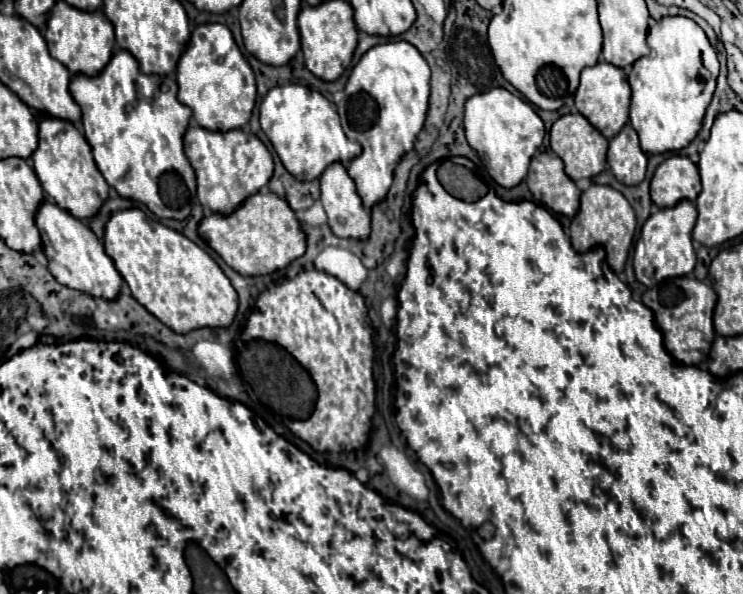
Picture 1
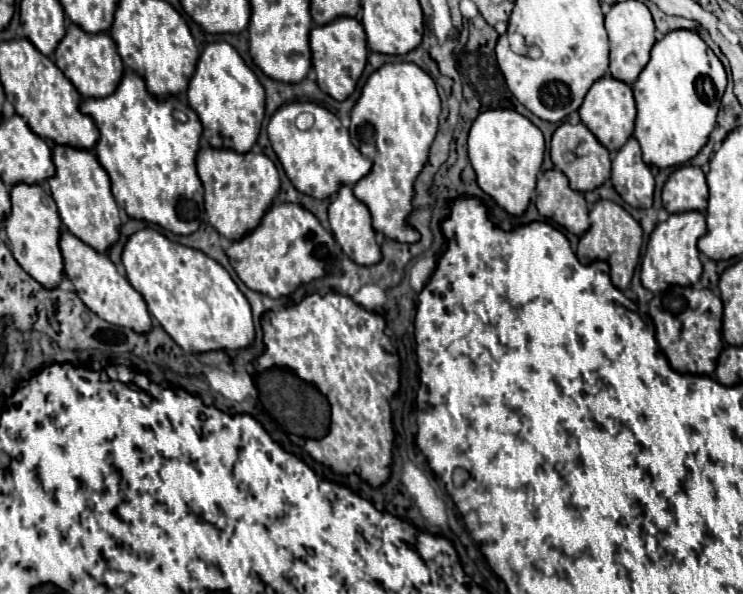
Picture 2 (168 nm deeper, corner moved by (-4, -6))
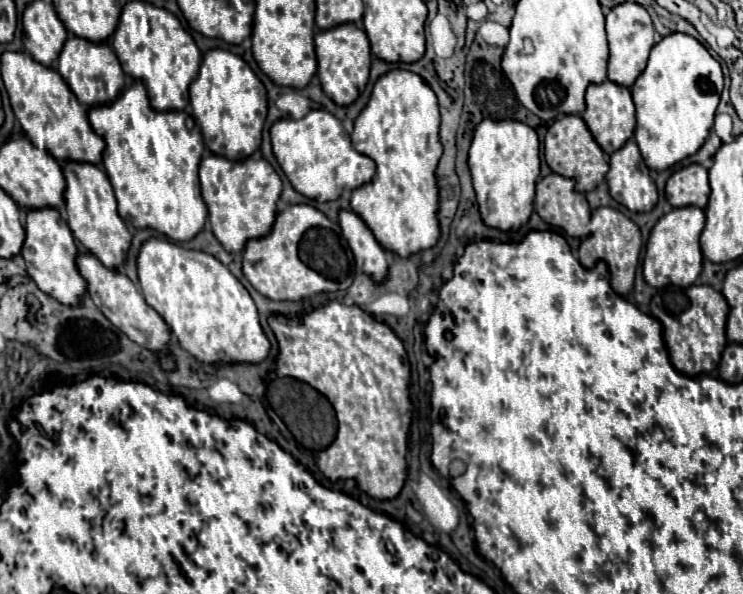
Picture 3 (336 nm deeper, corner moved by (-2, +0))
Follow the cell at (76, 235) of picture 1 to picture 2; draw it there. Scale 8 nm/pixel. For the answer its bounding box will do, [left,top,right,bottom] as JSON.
[59,229,151,333]

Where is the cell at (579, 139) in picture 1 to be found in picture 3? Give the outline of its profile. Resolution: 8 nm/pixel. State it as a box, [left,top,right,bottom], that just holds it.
[545,115,609,193]

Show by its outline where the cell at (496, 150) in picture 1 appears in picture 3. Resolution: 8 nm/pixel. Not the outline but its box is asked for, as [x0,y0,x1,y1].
[469,119,539,231]

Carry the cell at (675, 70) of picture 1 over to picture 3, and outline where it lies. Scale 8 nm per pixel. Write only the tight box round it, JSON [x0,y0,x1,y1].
[631,33,721,169]

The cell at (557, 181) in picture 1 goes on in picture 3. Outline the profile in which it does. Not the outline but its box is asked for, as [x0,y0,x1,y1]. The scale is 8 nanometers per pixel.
[535,175,591,237]

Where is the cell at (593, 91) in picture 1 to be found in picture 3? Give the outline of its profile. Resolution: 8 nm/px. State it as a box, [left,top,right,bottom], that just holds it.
[581,81,635,155]

